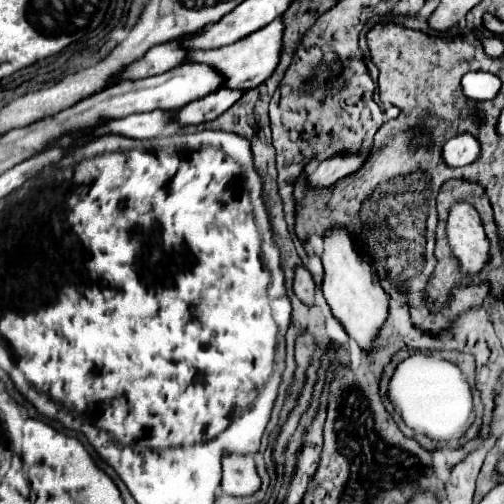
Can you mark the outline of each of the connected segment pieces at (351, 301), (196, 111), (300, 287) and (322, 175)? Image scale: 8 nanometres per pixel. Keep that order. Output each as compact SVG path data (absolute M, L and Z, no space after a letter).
M335 228L333 232L325 234L325 250L323 250L323 296L331 308L331 314L341 322L343 330L357 342L357 346L365 352L375 350L375 338L379 338L381 328L389 316L389 298L379 284L369 262L365 262L355 250L353 242L349 242L347 228Z
M223 86L221 90L217 90L217 94L209 94L197 102L189 102L183 108L179 108L177 122L181 126L209 122L209 120L217 118L219 114L223 114L225 110L229 110L243 94L245 94L245 90L231 90L231 88Z
M299 266L295 270L295 282L293 282L293 292L297 294L297 298L307 304L307 306L315 306L315 282L311 278L311 274Z
M363 150L357 152L341 152L341 154L333 154L333 158L325 158L317 164L317 168L307 176L311 186L331 186L333 182L337 182L339 178L345 178L353 172L357 172L361 168L361 164L365 162L365 154Z

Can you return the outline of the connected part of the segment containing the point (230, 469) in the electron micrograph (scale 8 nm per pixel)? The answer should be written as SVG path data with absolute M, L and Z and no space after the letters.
M225 456L223 462L223 480L221 492L227 496L253 496L261 488L261 478L255 468L253 456L245 458L229 458Z

